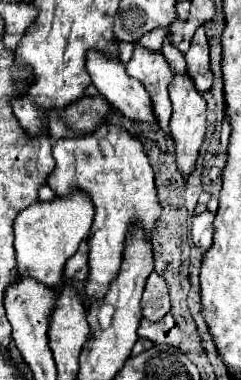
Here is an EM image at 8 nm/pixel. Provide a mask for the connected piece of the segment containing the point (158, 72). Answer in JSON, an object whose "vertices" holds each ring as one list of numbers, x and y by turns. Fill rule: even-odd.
{"vertices":[[135,44,133,58,127,64,127,74,145,86,145,90,151,96,151,108,159,128,165,132,165,136,171,136,169,130,171,102,169,102,167,84,173,80,173,72,165,56,161,52,141,50,141,46]]}

